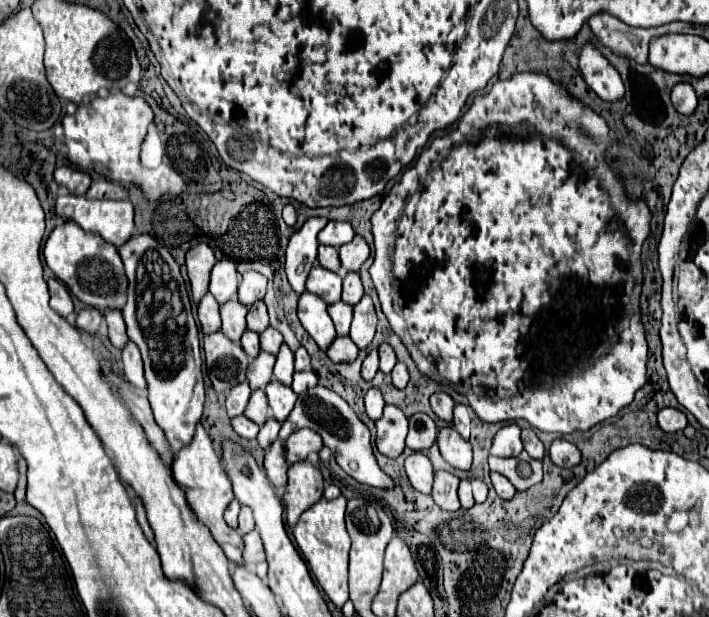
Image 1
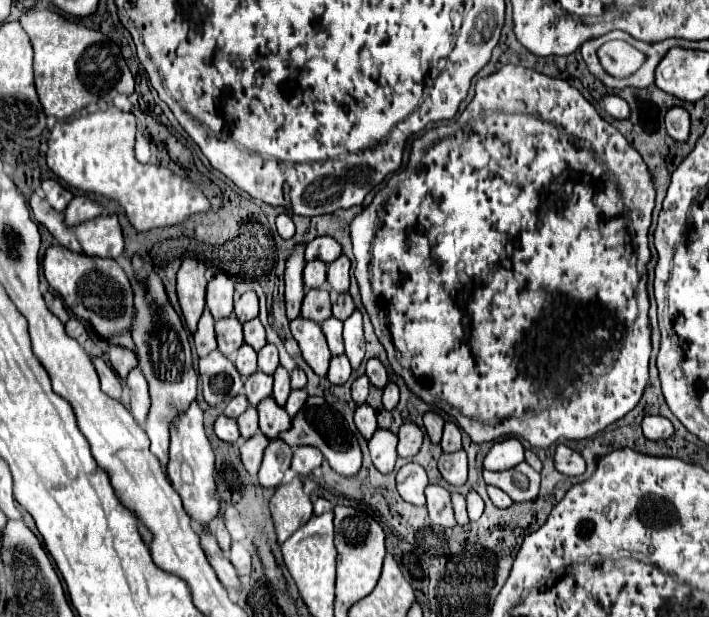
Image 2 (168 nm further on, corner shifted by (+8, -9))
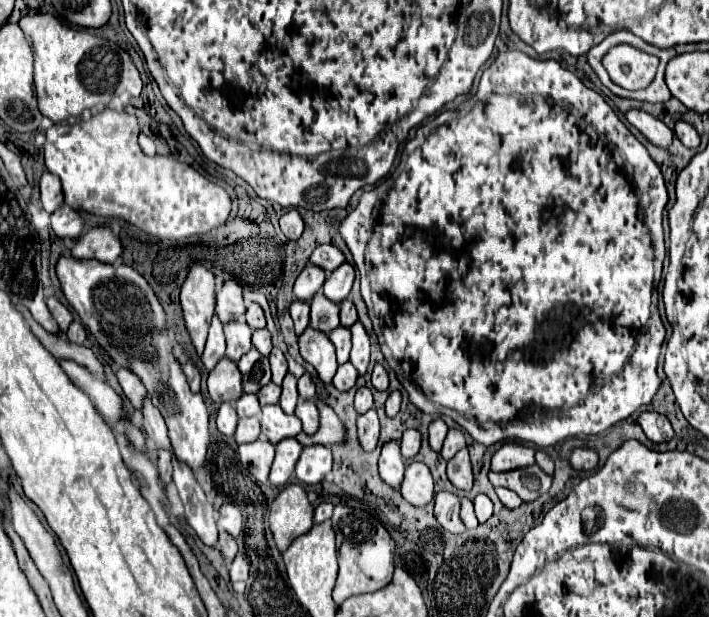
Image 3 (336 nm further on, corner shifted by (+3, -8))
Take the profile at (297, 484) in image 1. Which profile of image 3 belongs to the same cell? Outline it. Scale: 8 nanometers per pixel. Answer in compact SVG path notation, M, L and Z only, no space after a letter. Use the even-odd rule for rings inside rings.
M291 484L279 492L271 504L269 528L279 552L285 552L289 544L309 532L313 526L313 506L307 500L305 490L299 484Z

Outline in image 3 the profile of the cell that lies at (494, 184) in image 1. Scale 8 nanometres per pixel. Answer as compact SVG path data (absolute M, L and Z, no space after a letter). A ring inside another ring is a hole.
M509 50L509 52L503 52L497 56L497 60L483 72L481 76L481 82L479 82L479 90L477 94L471 98L473 106L469 108L469 112L455 112L457 116L453 116L453 120L447 120L443 124L437 124L423 140L421 146L417 146L409 156L407 156L407 162L405 162L405 168L403 172L395 178L393 186L387 190L387 194L383 198L379 198L379 206L377 206L377 196L375 196L375 190L371 192L365 192L357 204L355 210L351 210L339 224L339 234L343 238L343 242L347 244L349 252L353 254L353 260L355 260L355 266L357 270L361 270L363 274L363 280L361 280L361 294L369 306L369 314L371 314L371 320L375 322L375 332L385 340L387 348L391 350L391 356L393 356L393 370L397 374L397 380L403 384L403 388L409 392L409 400L421 410L427 414L427 404L437 404L437 417L440 412L440 407L449 408L449 410L455 410L455 422L458 425L463 426L465 432L469 432L469 436L473 440L477 440L479 444L483 446L491 446L495 442L503 442L503 440L516 440L524 443L531 443L538 448L548 448L554 446L566 438L579 436L579 434L599 434L607 428L611 428L613 424L629 418L639 406L645 406L651 402L651 398L657 394L659 386L661 386L661 378L657 376L657 362L659 362L659 354L661 354L661 344L665 340L665 326L660 318L658 311L658 291L657 287L662 279L663 262L666 257L666 248L664 243L663 232L663 210L669 202L669 194L667 194L667 186L665 186L665 180L663 180L663 174L659 170L659 166L653 162L653 158L649 156L649 152L645 150L645 146L629 132L629 128L617 118L615 110L593 90L589 90L573 72L561 68L559 62L555 60L535 60L535 58L529 58L527 54L523 52L517 52L517 50ZM531 338L539 338L539 350L523 350L523 346L527 346L527 342L531 342ZM460 416L463 418L469 418L469 420L475 420L475 426L464 426L460 421Z

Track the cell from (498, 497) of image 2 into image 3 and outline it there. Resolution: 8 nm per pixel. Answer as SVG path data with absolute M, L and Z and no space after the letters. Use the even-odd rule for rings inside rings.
M497 488L495 490L497 492L497 496L499 496L499 500L503 502L503 506L507 506L507 508L517 508L517 506L521 506L521 498L513 492L513 490L507 490L507 488Z

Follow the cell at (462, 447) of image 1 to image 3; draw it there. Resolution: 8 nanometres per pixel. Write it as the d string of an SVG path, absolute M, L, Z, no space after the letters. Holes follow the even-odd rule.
M467 448L459 450L449 462L447 462L447 476L451 484L459 490L471 490L473 486L473 472L471 472L471 462L469 462L469 452Z

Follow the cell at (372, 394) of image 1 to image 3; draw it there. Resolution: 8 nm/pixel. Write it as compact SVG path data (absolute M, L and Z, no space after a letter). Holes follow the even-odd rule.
M369 410L367 414L357 418L357 434L359 434L361 448L365 452L375 450L377 440L379 440L379 418L375 410Z

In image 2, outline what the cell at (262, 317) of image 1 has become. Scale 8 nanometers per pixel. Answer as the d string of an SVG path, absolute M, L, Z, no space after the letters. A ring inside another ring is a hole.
M250 319L244 323L244 341L254 347L256 351L264 347L266 337L264 337L264 327L260 323L260 319Z

